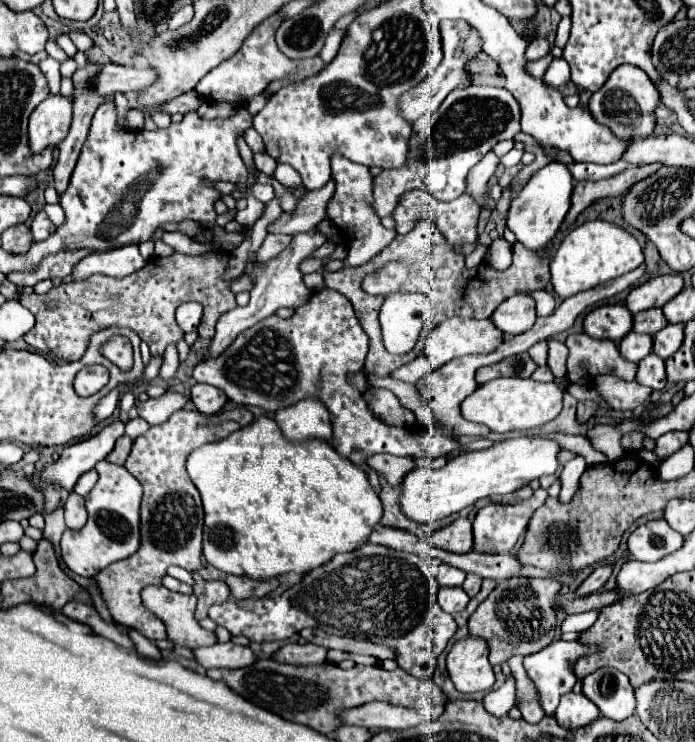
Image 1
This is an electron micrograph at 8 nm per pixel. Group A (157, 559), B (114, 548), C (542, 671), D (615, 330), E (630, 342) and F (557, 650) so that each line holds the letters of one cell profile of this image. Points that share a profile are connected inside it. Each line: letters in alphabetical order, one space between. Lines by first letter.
A
B
C F
D
E

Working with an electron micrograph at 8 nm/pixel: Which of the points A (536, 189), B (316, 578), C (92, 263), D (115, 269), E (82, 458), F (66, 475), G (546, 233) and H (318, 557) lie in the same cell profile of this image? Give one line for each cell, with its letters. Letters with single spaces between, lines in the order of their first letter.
A G
B
C D
E F
H

